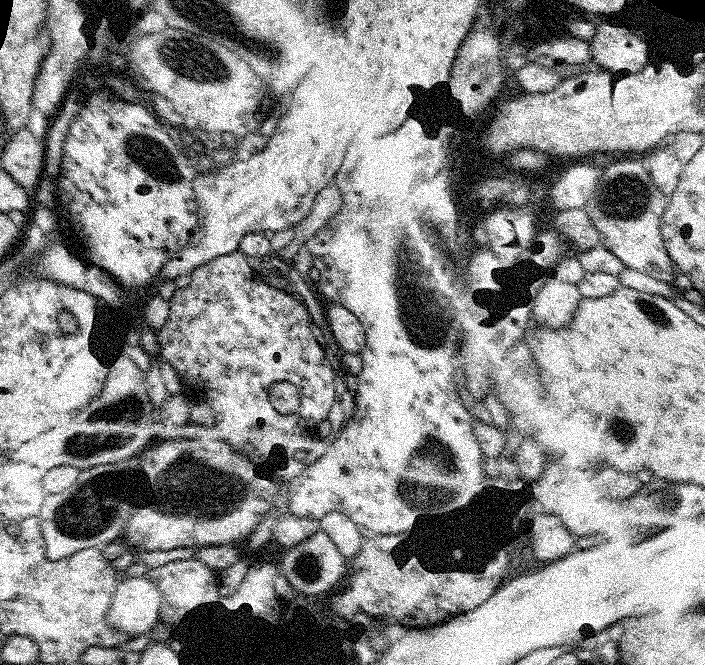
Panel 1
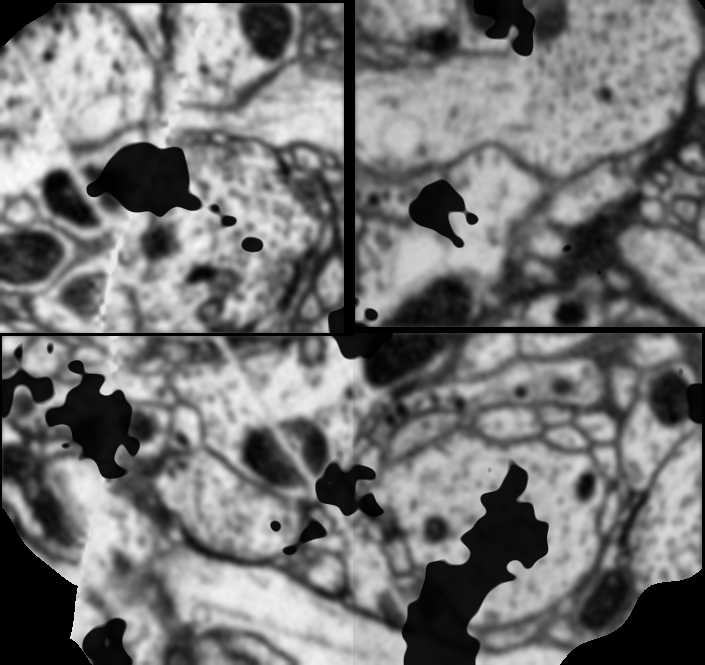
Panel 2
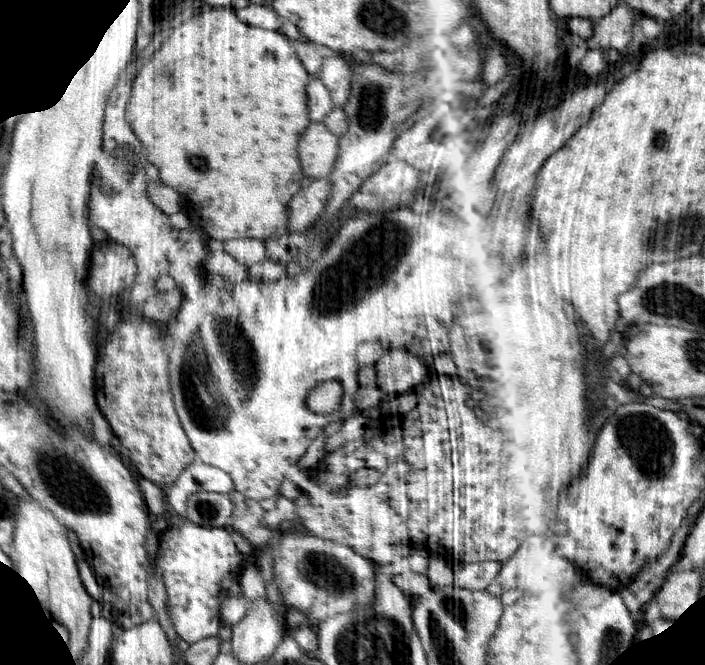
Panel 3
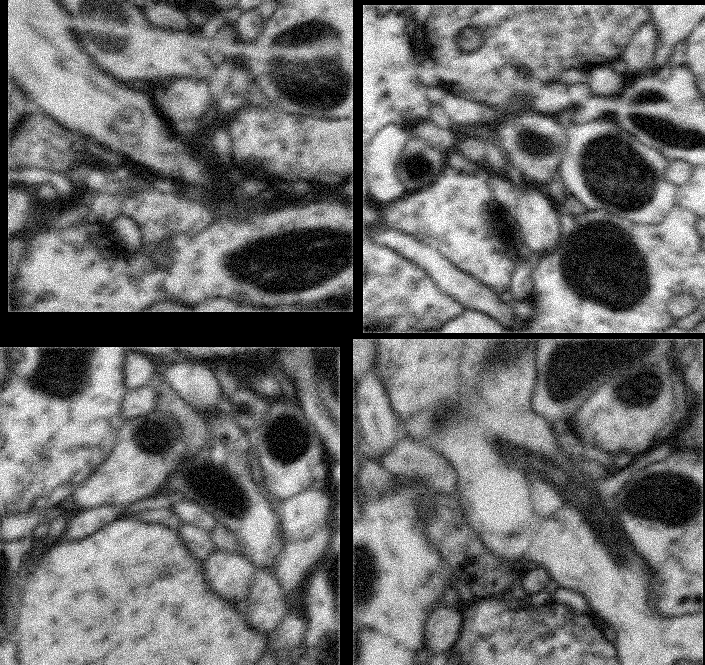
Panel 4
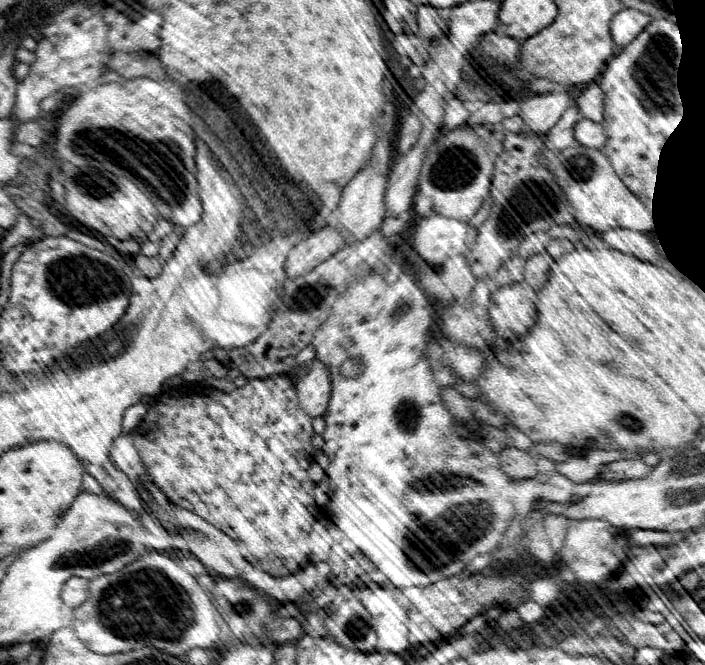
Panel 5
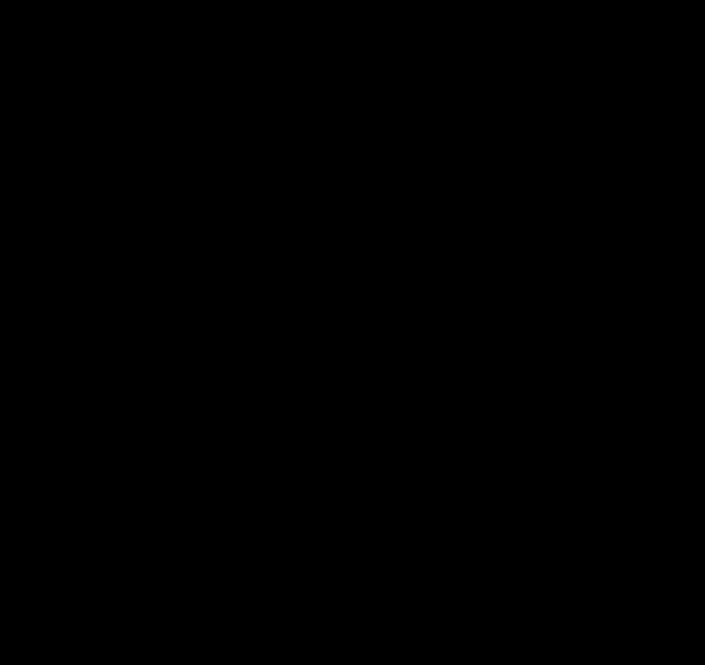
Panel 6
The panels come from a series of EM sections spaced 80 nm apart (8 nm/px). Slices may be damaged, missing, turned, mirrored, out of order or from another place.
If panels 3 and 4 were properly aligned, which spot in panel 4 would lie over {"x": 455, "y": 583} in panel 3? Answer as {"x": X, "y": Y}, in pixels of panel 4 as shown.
{"x": 628, "y": 78}

